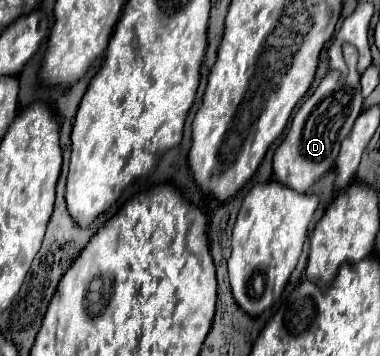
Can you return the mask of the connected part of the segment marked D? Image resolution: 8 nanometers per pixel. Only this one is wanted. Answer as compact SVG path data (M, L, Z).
M345 47L345 61L349 61L349 73L341 77L341 73L329 71L325 79L319 83L315 93L301 105L295 113L285 141L273 155L273 175L279 183L295 189L297 193L305 193L315 181L319 181L335 163L341 141L353 129L355 119L363 111L363 97L359 85L357 71L357 55L355 49Z

